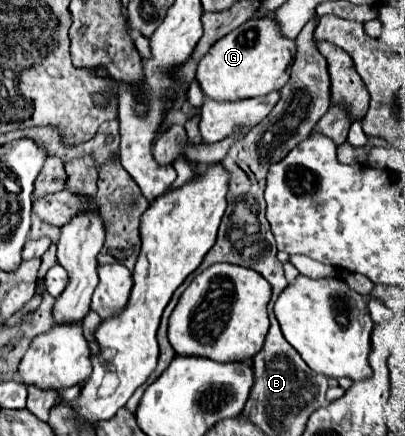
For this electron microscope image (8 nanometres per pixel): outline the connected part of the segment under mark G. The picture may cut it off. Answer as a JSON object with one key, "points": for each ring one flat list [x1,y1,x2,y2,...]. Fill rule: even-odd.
{"points":[[252,17,244,25,240,25,238,29,234,29,226,37,218,39,210,47,210,51,204,55,204,59,198,65,196,79,198,79,204,95,208,95,210,99,216,99,216,101,260,97,260,95,266,95,274,89,280,91,286,85,286,81,290,79,290,67,294,63,294,53,296,53,294,39,282,37,282,33,278,33,278,27,274,27,274,17]]}

